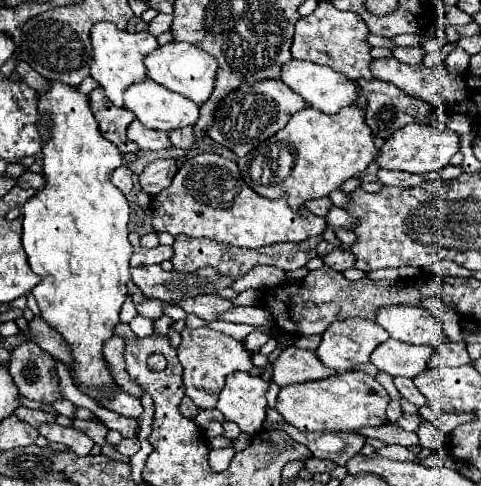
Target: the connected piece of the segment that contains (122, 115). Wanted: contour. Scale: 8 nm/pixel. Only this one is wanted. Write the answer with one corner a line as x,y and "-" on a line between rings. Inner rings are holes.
97,86
89,94
89,106
93,110
93,116
99,122
101,134
109,142
113,142
121,152
135,152
137,150
135,144
127,144
129,140
125,136
125,130
135,120
135,114
131,114
127,108
115,108
115,104
111,104
111,100
107,100
101,86

